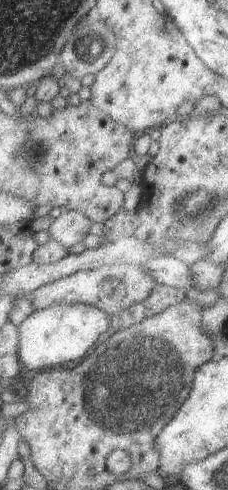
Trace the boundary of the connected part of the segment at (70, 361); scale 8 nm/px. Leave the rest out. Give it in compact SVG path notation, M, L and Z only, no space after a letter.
M54 304L50 308L37 310L22 326L20 327L20 358L24 367L30 370L48 370L56 367L64 367L77 364L88 356L88 352L96 346L96 342L109 332L116 330L116 326L112 326L112 316L108 312L104 312L101 308L96 308L91 304Z

